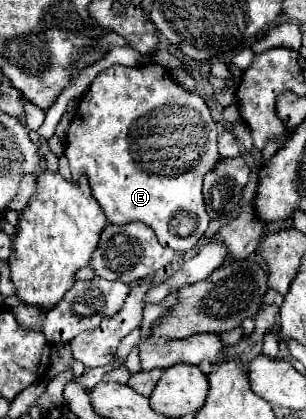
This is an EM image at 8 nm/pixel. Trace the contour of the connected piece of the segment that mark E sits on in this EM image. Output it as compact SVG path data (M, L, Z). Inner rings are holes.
M114 64L114 66L106 68L104 72L100 72L98 78L92 82L90 90L82 96L80 106L78 106L78 110L76 110L76 114L72 118L72 124L68 128L68 134L66 134L66 150L64 150L64 154L70 160L72 178L80 178L82 174L88 176L92 196L96 198L96 202L104 210L108 222L112 222L112 224L128 224L128 222L134 222L134 220L144 222L146 226L150 226L156 232L162 246L168 246L170 250L176 250L176 252L186 252L186 250L192 250L198 244L198 240L204 236L204 232L208 228L208 222L210 222L210 216L206 214L204 200L202 200L202 178L220 160L218 146L216 146L216 134L218 134L218 128L216 128L216 124L214 124L214 120L210 116L210 110L208 110L206 102L198 94L178 86L170 78L166 68L162 68L160 64L144 64L144 66L134 66L134 68Z

